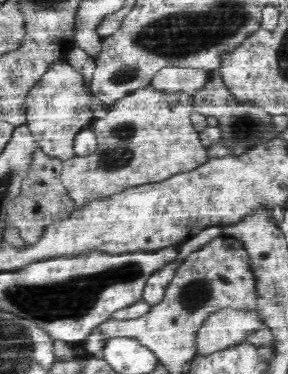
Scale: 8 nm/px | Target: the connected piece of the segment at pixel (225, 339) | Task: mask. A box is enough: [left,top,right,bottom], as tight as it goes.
[195,309,263,355]

